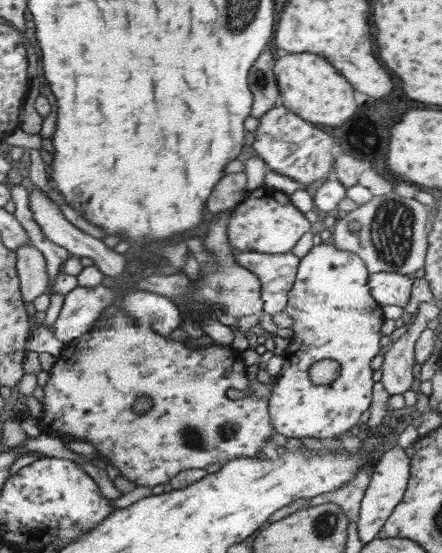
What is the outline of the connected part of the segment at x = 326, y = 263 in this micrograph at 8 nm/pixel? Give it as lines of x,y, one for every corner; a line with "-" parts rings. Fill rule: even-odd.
331,242
313,245
309,252
299,259
293,286
287,291
287,305
284,313
293,320
287,348
283,350
281,370
276,374
276,383
267,396
269,415
277,434
286,438
334,438
351,429
359,416
367,410
371,400
372,369
369,366
379,352
381,324
384,322
381,306
369,296
365,263
349,251
337,250
-
317,360
335,360
339,368
333,382
319,386
311,384
307,371

